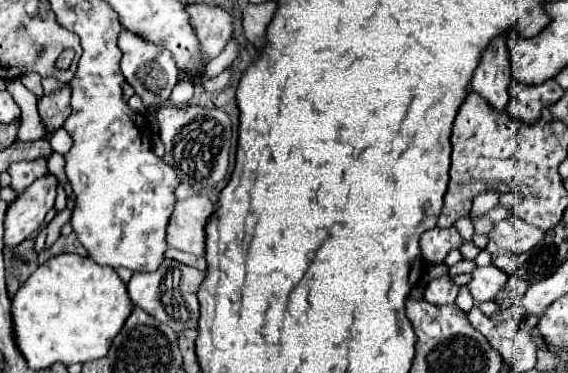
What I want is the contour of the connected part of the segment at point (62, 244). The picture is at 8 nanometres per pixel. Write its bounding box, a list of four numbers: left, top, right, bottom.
[39,232,87,264]

